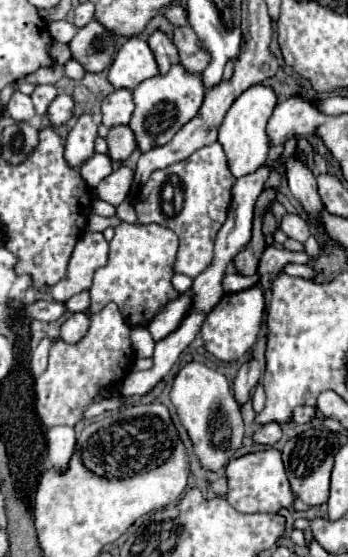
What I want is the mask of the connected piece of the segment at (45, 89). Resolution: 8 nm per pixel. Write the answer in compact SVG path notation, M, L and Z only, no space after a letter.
M36 85L34 93L30 95L32 101L34 101L34 107L36 107L36 113L38 115L44 115L48 105L52 103L52 99L58 95L58 89L54 85Z

